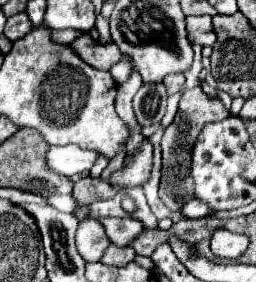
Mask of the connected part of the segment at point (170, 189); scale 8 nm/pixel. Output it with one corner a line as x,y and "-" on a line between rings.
201,87
183,91
181,103
179,103
179,113
175,115
173,123
165,129
165,135
161,141
163,175
161,175
159,197
171,211
179,211
181,203
187,203
193,197
193,181
189,181
189,147
193,147
193,139
197,137
197,131
201,131
201,127
205,123
221,121
227,115
229,115
229,111
223,107
223,103
217,97
209,97

